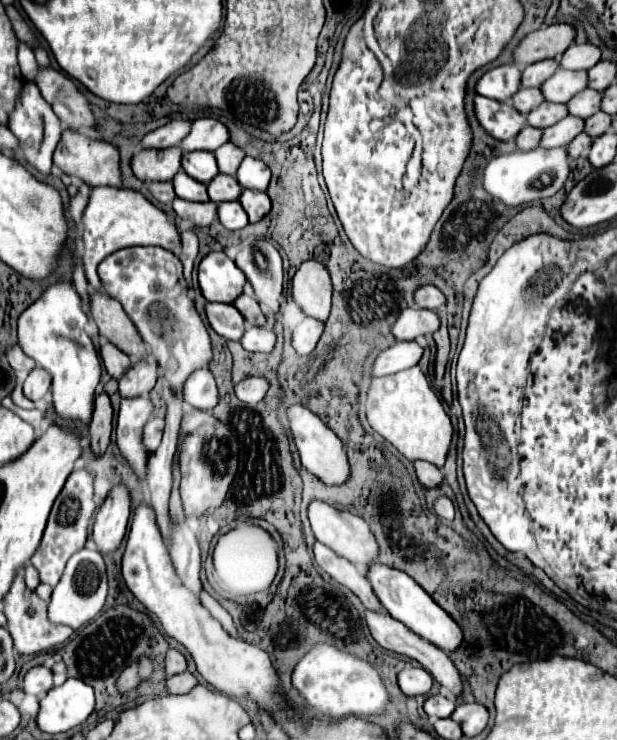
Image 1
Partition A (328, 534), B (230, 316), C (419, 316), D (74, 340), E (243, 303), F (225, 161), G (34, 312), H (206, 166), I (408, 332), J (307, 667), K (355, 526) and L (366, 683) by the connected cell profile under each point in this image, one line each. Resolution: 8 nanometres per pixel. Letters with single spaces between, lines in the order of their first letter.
A K
B
C I
D G
E
F
H
J L

